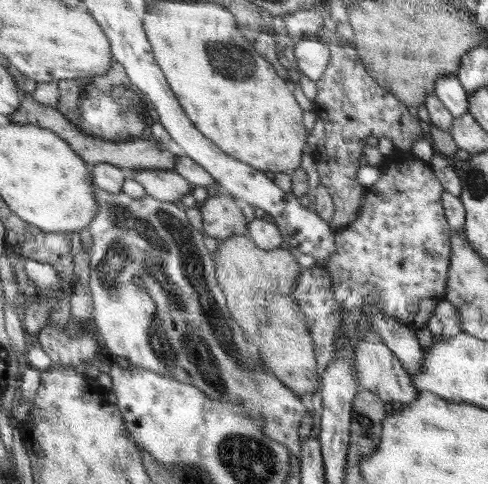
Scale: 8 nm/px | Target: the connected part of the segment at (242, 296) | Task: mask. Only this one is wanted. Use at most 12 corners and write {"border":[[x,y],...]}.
{"border":[[248,235],[215,249],[219,285],[271,373],[321,389],[303,261]]}

